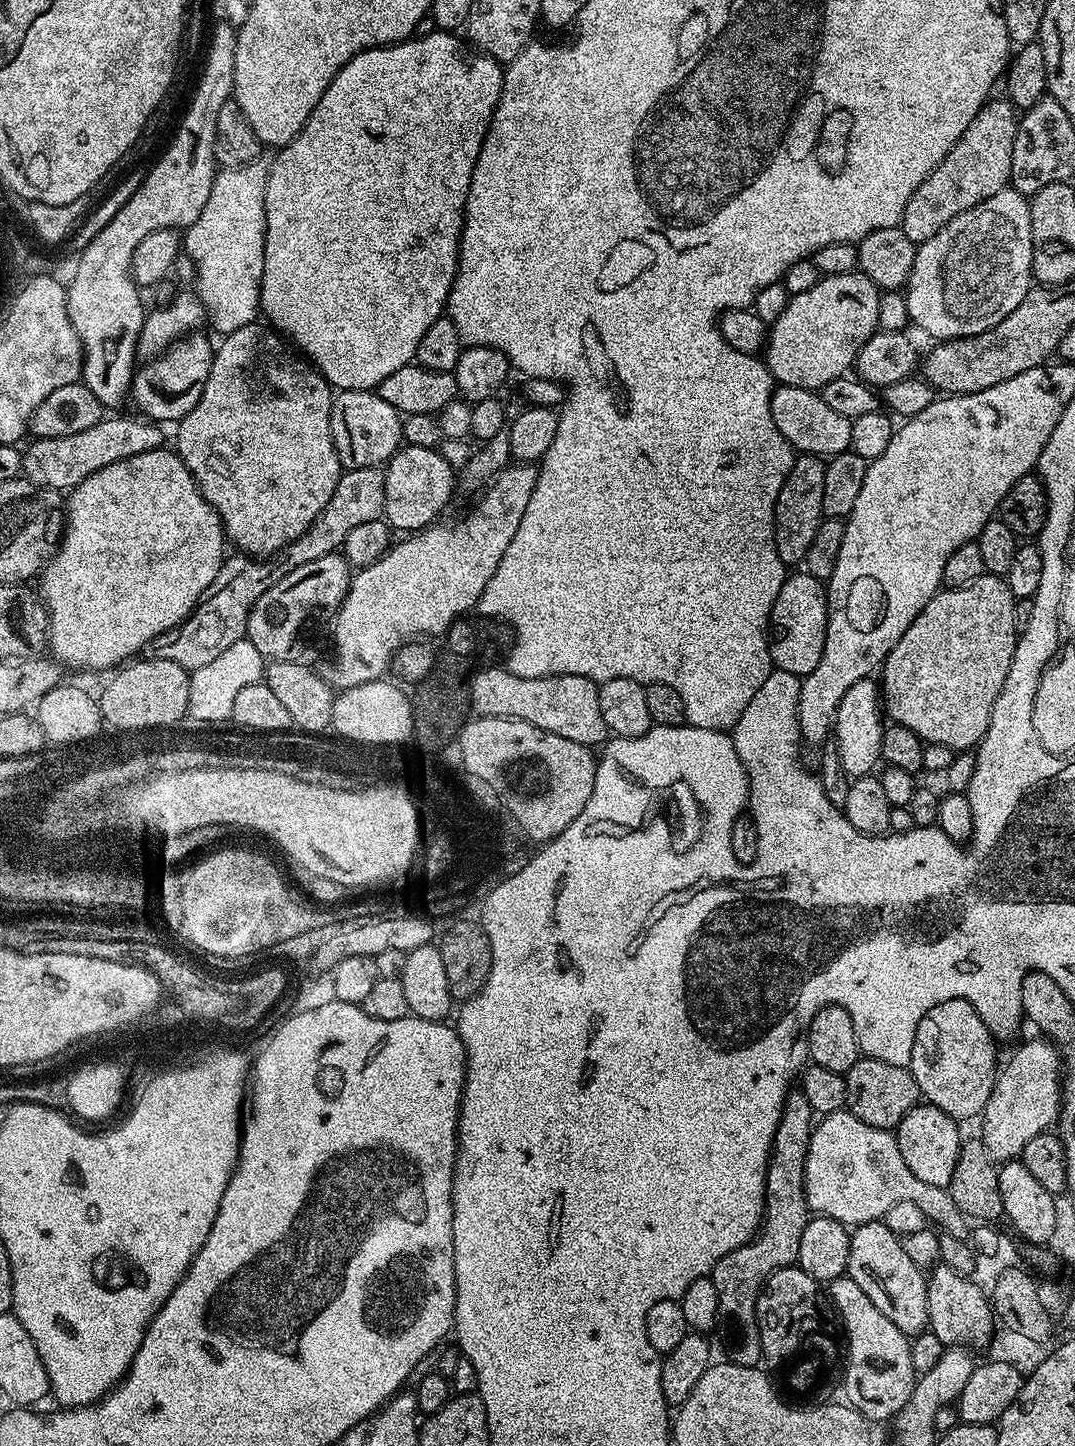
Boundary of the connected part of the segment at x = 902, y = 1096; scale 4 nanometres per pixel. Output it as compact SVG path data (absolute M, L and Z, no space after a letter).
M861 1058L854 1062L854 1066L850 1066L848 1072L843 1073L843 1077L846 1082L847 1111L852 1112L854 1118L866 1122L866 1126L886 1128L889 1130L895 1129L896 1123L900 1121L915 1104L921 1103L922 1100L918 1082L912 1077L911 1071L902 1066L890 1066L881 1060Z

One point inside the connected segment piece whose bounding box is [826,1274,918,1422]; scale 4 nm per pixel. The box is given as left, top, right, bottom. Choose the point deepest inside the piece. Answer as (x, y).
(878, 1378)

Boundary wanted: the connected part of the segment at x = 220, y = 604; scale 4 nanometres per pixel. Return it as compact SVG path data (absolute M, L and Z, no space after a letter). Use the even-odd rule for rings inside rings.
M350 468L341 475L338 486L334 486L334 494L330 502L326 502L326 510L318 514L318 518L306 534L299 536L284 548L271 553L267 558L257 558L252 554L232 554L220 565L218 574L210 586L202 594L191 614L180 624L180 627L163 632L153 638L142 656L145 660L169 660L178 662L178 666L195 670L207 666L222 654L222 650L234 646L234 642L245 639L248 631L248 612L290 570L298 570L298 566L306 566L306 562L314 562L314 558L322 558L331 552L340 552L348 535L356 527L365 522L379 519L383 513L385 498L385 482L383 471L375 468Z

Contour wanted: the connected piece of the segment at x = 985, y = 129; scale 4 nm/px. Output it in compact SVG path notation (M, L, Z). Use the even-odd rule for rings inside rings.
M989 99L982 110L974 114L974 122L966 126L966 134L958 138L950 154L946 154L946 158L938 162L938 166L924 179L922 186L918 186L914 194L910 194L910 202L906 202L906 210L898 226L912 244L924 244L951 220L958 218L958 214L986 202L986 198L994 198L994 194L1009 187L1018 109L1011 99L996 99Z

